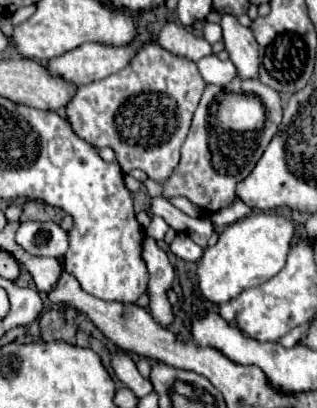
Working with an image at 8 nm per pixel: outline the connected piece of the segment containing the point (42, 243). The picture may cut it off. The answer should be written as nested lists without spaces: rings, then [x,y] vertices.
[[[20,223],[16,231],[16,243],[22,251],[34,257],[56,257],[60,259],[68,249],[68,235],[58,223]]]

